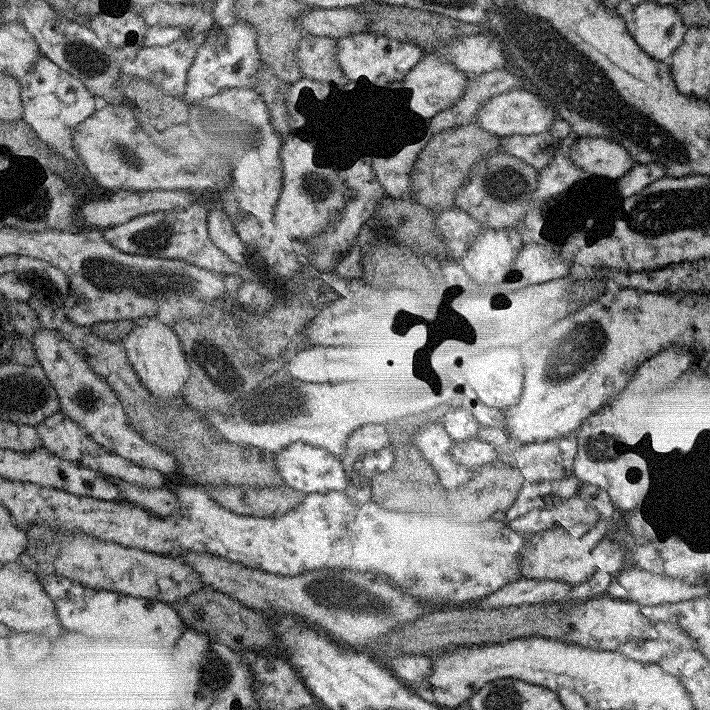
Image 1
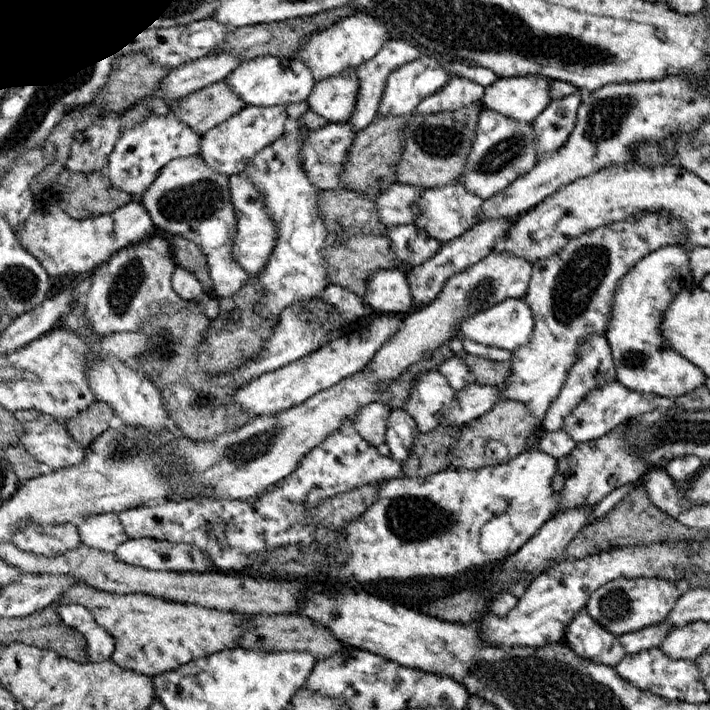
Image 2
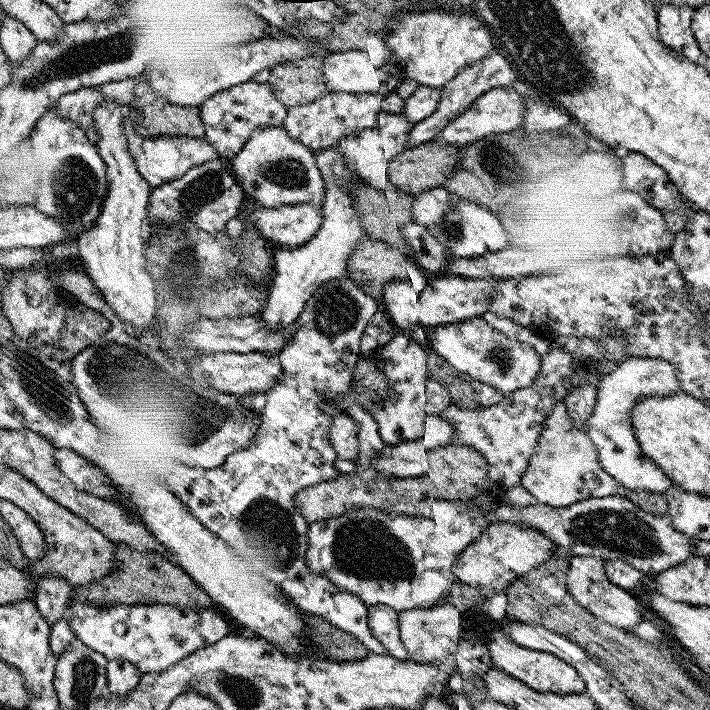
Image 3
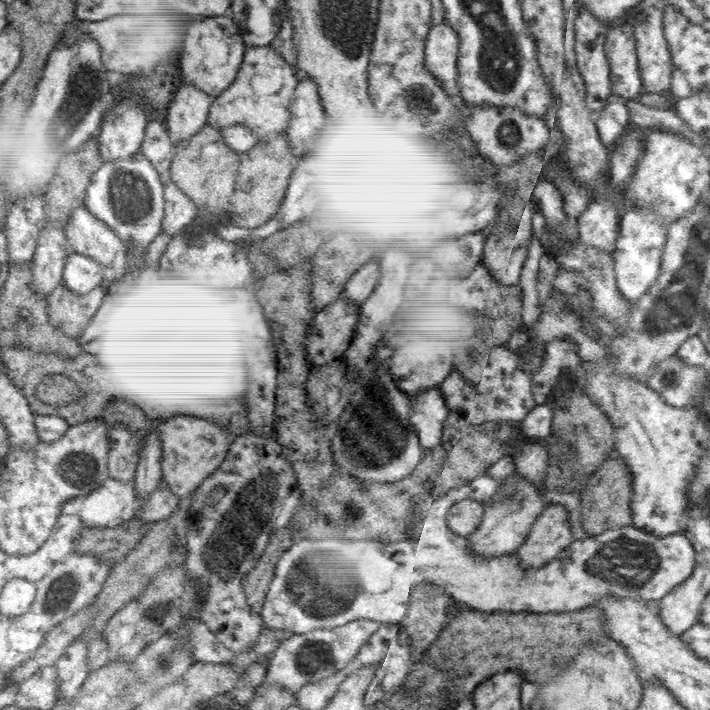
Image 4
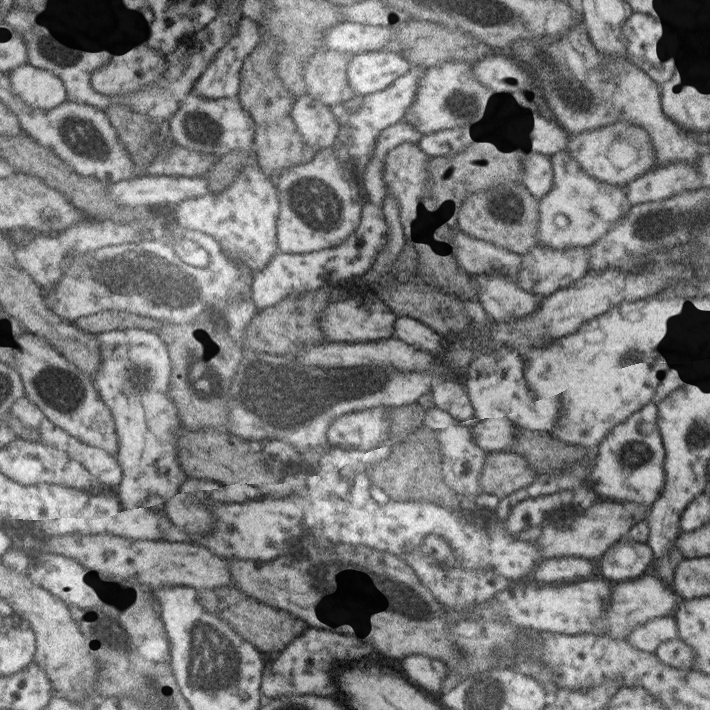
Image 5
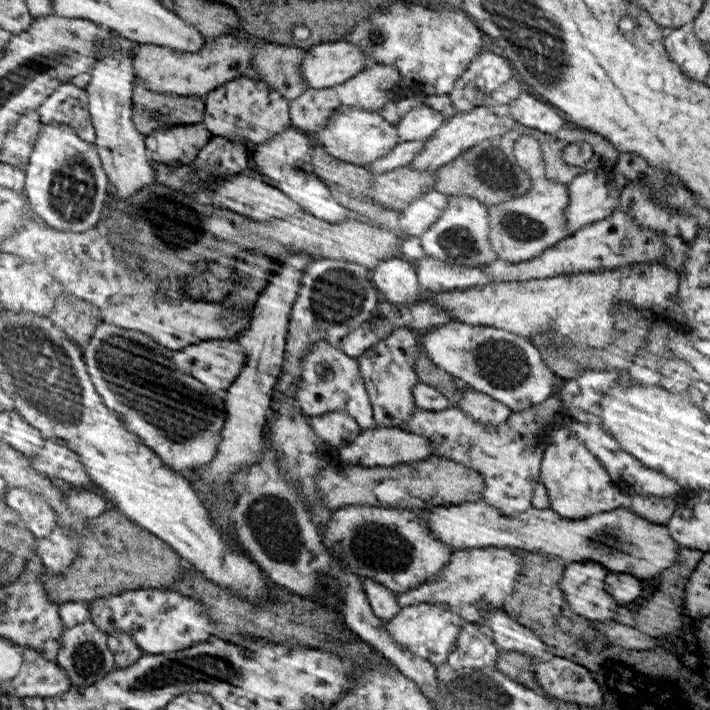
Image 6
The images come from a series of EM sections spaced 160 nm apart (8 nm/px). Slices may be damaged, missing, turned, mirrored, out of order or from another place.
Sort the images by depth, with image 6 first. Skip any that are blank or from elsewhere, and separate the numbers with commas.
6, 3, 2, 1, 5, 4

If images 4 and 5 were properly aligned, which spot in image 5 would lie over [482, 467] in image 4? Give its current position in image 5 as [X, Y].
[270, 501]

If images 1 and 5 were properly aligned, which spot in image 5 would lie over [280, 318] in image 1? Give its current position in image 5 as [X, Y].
[257, 309]

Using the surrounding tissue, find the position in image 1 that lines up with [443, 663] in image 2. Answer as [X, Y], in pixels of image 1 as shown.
[335, 686]

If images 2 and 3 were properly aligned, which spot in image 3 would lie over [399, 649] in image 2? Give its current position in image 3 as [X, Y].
[290, 656]

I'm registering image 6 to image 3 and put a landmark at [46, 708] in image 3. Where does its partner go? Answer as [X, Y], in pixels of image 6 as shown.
[44, 696]

